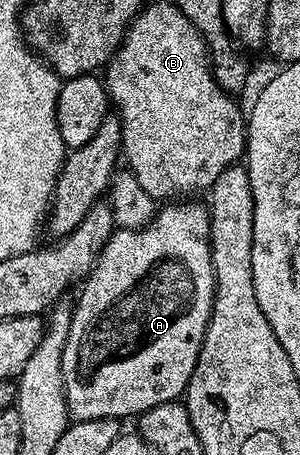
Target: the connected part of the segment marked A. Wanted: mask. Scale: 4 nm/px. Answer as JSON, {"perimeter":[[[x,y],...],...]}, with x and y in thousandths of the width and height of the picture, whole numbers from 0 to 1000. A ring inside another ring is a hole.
{"perimeter":[[[563,444],[520,459],[510,486],[477,501],[390,501],[377,516],[323,560],[323,574],[293,607],[267,626],[270,653],[243,677],[237,725],[223,734],[223,760],[210,769],[210,848],[230,895],[230,912],[247,925],[297,921],[377,921],[410,914],[467,916],[470,908],[503,901],[533,888],[573,888],[613,864],[630,844],[637,822],[650,813],[650,796],[663,787],[670,754],[697,714],[697,692],[710,679],[710,578],[703,576],[703,541],[697,538],[697,462],[680,446]]]}

